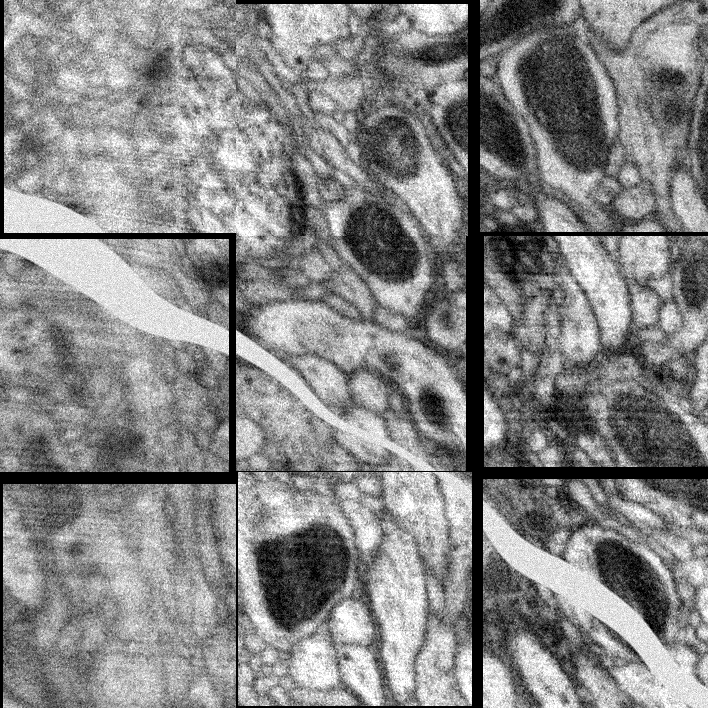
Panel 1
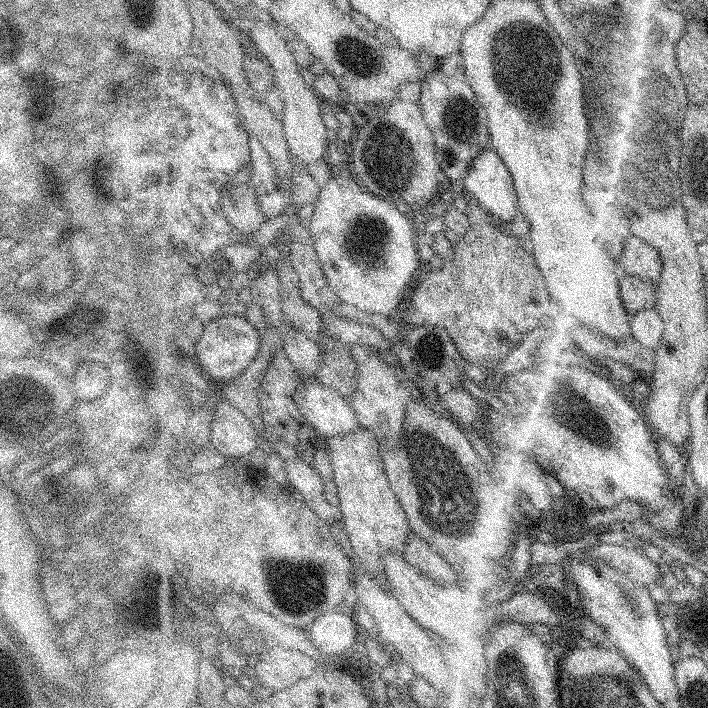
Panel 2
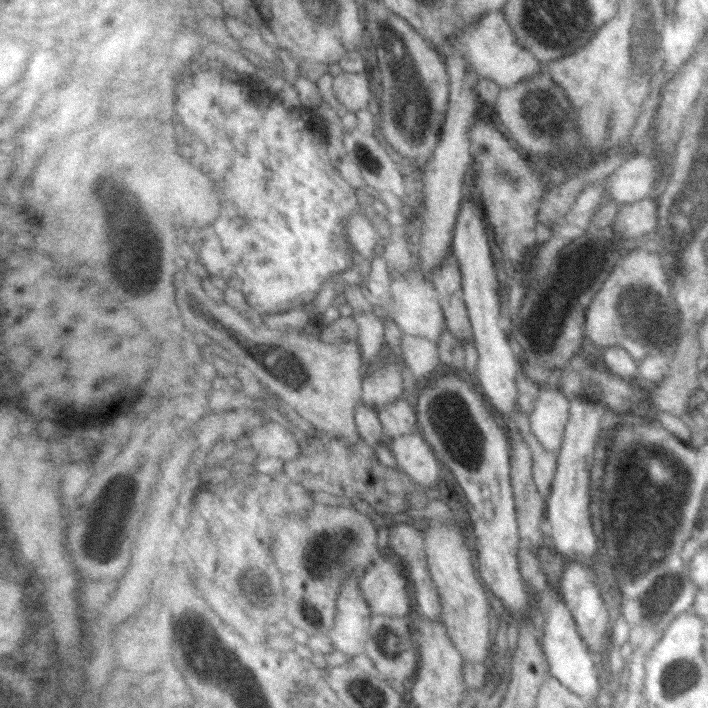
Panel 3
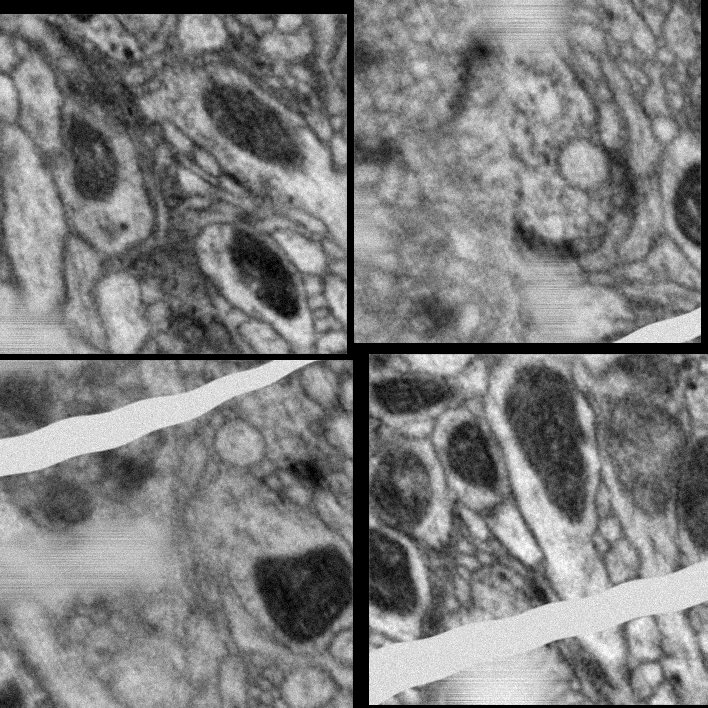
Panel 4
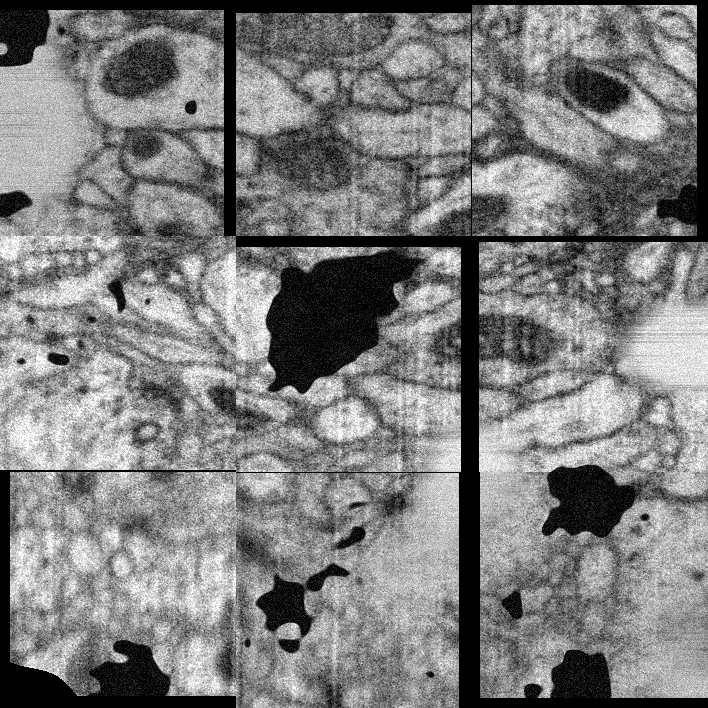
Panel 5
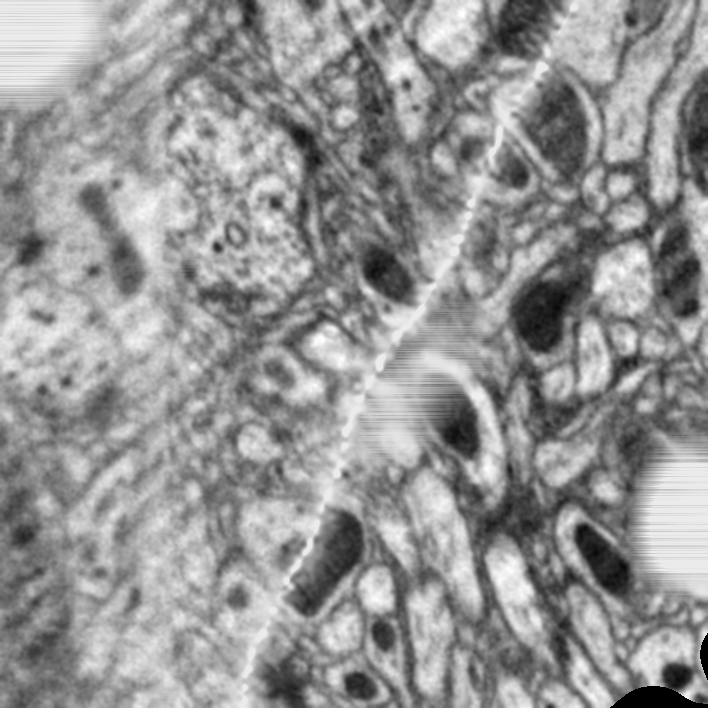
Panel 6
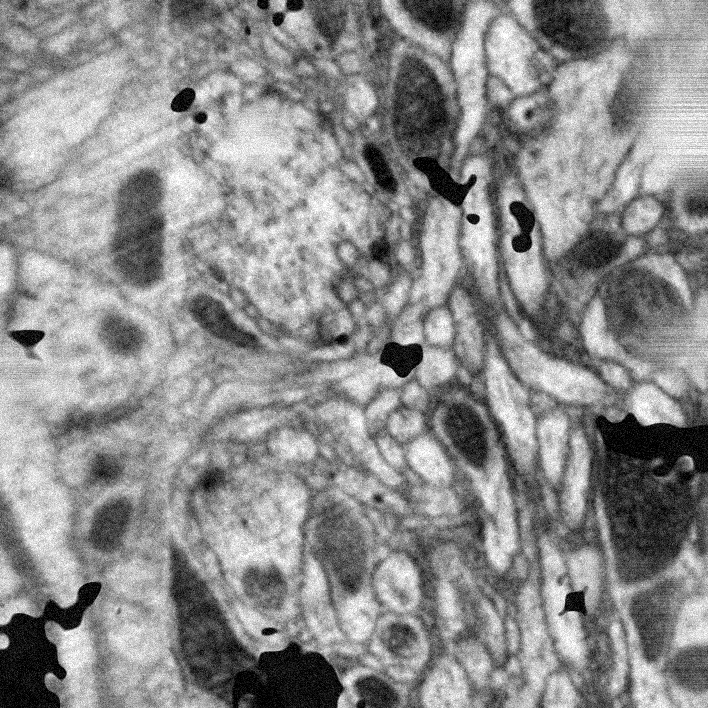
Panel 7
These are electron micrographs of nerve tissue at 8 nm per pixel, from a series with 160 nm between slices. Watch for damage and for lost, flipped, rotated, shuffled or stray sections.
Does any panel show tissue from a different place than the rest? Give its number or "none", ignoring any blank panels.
none

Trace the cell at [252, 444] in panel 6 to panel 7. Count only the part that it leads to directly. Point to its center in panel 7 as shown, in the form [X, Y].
[292, 445]

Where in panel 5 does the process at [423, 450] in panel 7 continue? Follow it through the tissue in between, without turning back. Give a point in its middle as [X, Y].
[353, 418]

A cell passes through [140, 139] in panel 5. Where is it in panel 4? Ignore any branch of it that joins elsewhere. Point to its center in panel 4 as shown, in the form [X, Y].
[467, 444]

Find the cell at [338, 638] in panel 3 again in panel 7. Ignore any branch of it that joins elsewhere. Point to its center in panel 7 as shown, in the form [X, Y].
[346, 541]

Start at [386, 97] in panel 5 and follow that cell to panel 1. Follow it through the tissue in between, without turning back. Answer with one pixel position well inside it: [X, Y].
[637, 204]

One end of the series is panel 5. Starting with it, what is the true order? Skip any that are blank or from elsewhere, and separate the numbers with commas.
5, 2, 4, 1, 6, 3, 7

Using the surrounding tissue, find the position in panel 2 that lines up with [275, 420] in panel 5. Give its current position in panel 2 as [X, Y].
[271, 329]

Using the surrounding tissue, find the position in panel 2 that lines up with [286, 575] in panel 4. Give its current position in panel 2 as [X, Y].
[279, 556]

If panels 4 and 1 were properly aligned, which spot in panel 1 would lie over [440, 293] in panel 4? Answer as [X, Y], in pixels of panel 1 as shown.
[77, 339]

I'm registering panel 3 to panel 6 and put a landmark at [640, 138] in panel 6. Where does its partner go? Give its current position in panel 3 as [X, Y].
[636, 146]

